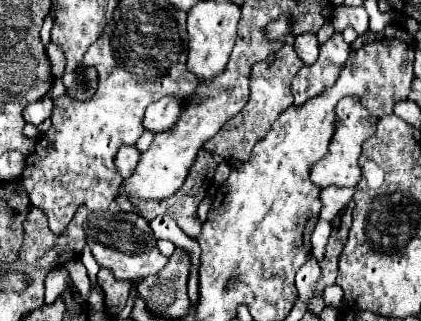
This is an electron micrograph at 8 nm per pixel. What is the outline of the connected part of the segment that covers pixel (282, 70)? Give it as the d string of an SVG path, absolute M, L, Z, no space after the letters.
M283 45L283 49L279 53L273 53L265 61L255 63L251 67L253 81L251 81L251 95L249 95L247 105L233 119L229 119L223 125L223 129L208 140L203 147L211 151L211 153L219 153L229 163L233 163L233 161L247 161L251 149L255 147L257 141L261 141L267 135L267 131L275 123L277 115L283 109L293 105L293 97L291 97L291 87L289 85L291 85L291 79L295 77L295 73L303 65L305 63L297 57L297 53L295 53L295 49L291 45Z

